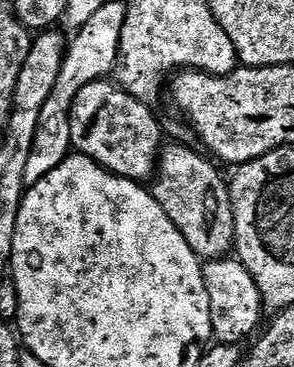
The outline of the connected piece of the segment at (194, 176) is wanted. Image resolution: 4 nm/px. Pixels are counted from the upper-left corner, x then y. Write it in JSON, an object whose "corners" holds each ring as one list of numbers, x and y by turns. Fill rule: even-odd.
{"corners":[[171,141,162,148,153,179,153,194,161,209,165,209,165,217,189,241,189,249,200,260,218,260,230,256,235,245,231,189,228,180,219,176,220,168,206,154,198,155,187,145,183,141]]}

